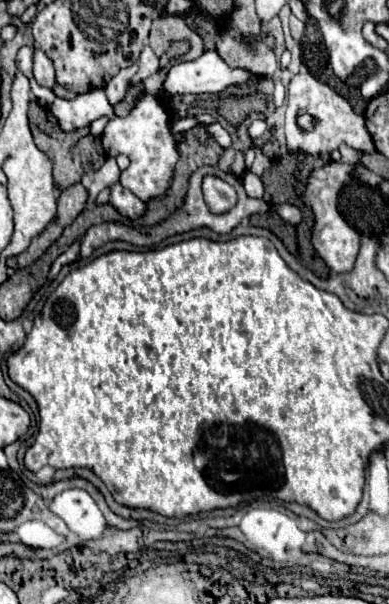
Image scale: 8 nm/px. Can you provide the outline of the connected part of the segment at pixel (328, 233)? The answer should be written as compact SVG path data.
M329 163L321 169L311 171L309 181L303 191L303 203L313 211L315 225L311 231L311 243L321 259L337 273L345 273L355 265L359 253L359 233L339 215L337 211L337 195L341 187L351 179L351 165L349 163Z

